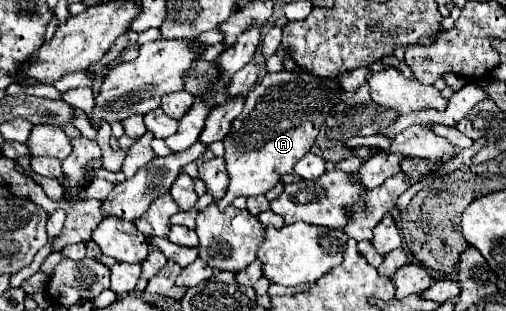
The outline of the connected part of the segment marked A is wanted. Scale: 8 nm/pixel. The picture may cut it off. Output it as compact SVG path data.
M275 72L265 74L259 84L255 84L253 90L247 92L247 102L243 112L233 120L229 134L225 140L225 162L230 179L227 196L217 200L220 210L224 210L237 196L259 196L273 190L277 184L281 184L281 176L293 172L295 164L313 148L313 142L323 126L323 116L333 112L335 104L339 102L343 88L337 80L331 78L319 78L311 76L307 72Z

